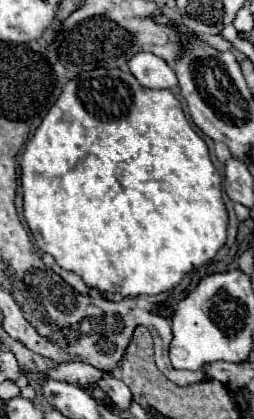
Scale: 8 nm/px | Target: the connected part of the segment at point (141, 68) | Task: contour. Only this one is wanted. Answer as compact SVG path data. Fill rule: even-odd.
M141 52L129 60L129 70L137 82L145 88L173 88L177 86L177 76L173 68L155 54Z

